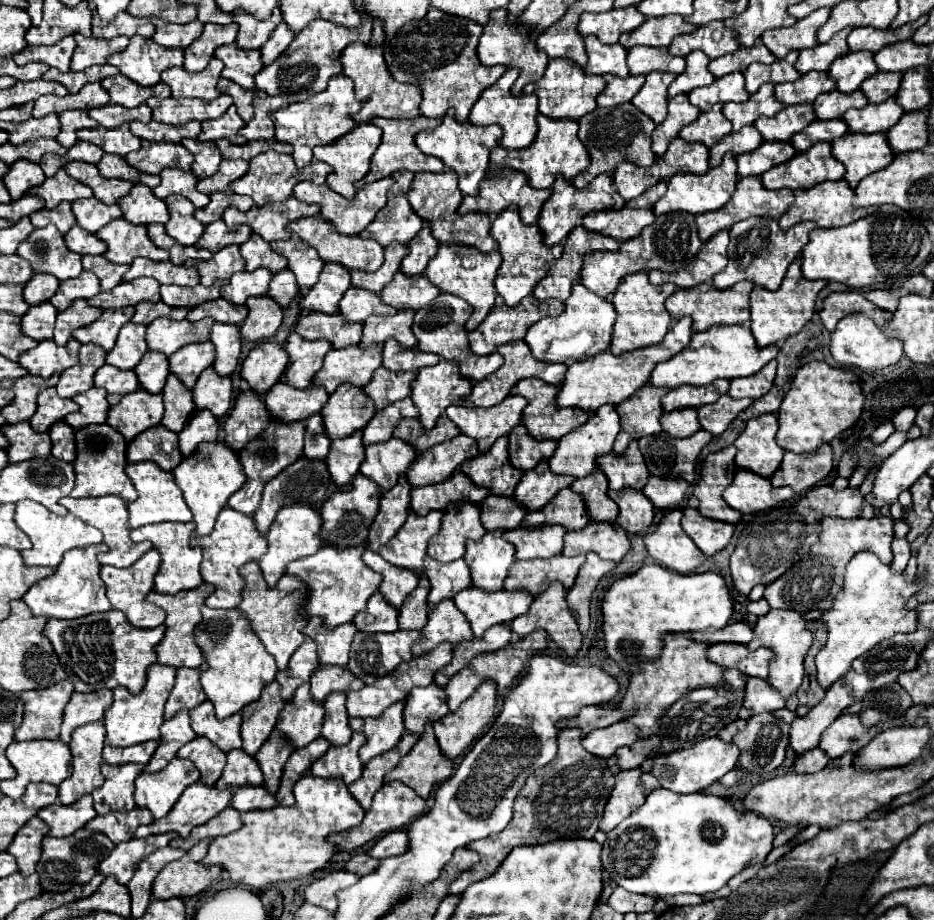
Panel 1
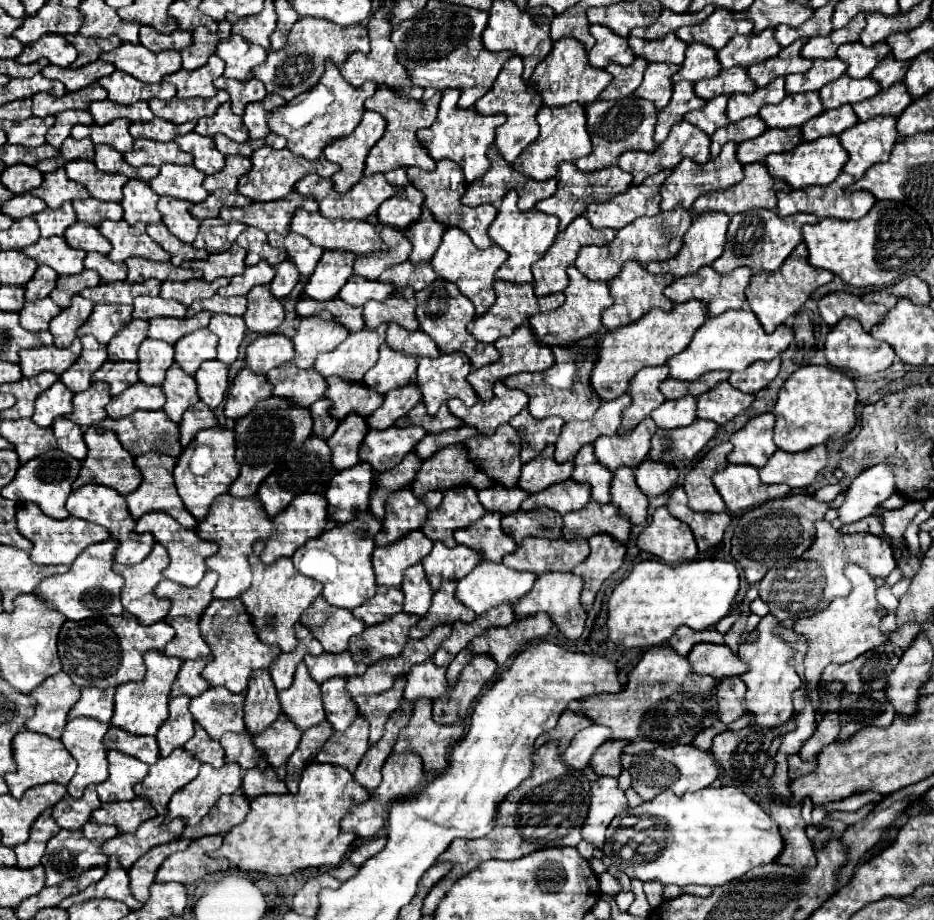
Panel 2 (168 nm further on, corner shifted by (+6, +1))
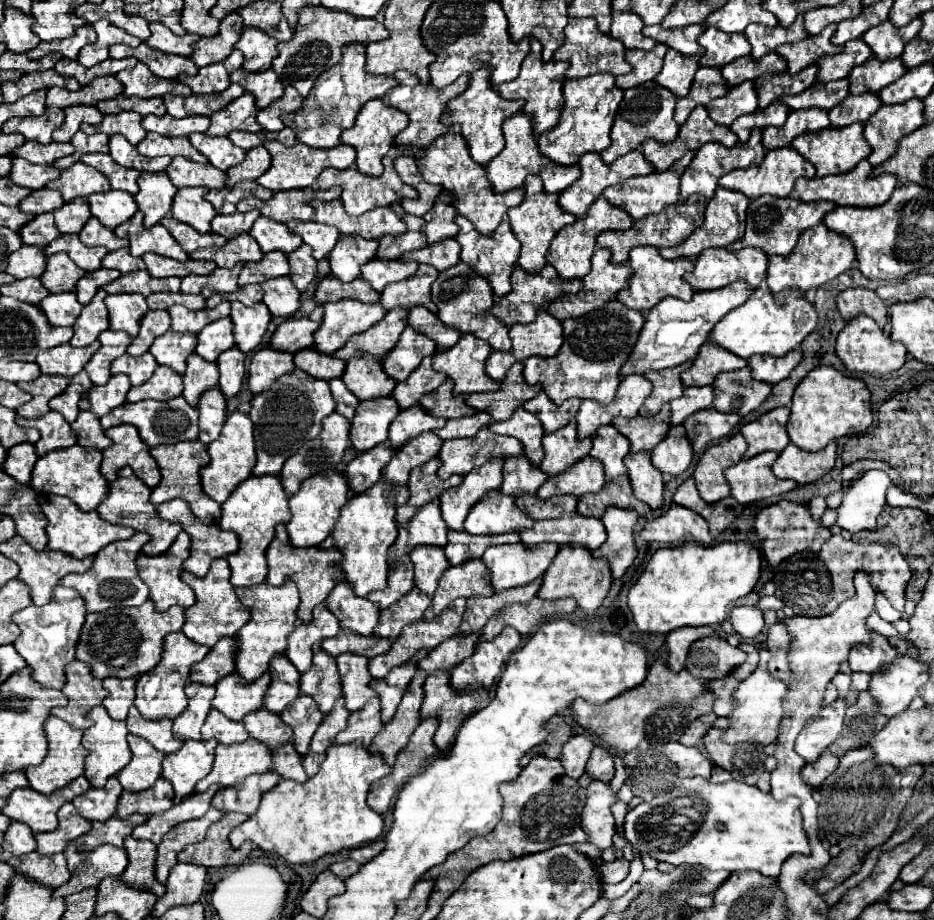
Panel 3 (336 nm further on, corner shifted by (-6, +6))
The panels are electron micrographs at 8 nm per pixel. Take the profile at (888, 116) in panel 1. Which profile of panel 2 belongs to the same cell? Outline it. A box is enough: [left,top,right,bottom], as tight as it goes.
[852,83,912,121]

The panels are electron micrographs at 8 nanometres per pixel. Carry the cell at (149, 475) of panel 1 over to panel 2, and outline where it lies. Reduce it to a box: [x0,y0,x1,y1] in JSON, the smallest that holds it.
[126,453,198,529]

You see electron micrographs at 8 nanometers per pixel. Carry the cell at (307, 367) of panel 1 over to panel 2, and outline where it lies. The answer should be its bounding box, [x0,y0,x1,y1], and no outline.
[290,311,348,369]

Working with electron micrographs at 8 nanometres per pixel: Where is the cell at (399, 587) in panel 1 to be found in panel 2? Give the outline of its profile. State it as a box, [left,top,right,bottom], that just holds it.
[372,531,432,587]

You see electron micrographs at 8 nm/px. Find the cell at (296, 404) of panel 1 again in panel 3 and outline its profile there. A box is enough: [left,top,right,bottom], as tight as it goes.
[294,348,346,380]

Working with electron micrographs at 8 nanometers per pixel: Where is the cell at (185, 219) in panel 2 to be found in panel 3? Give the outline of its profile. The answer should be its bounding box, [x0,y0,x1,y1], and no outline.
[172,188,216,234]

